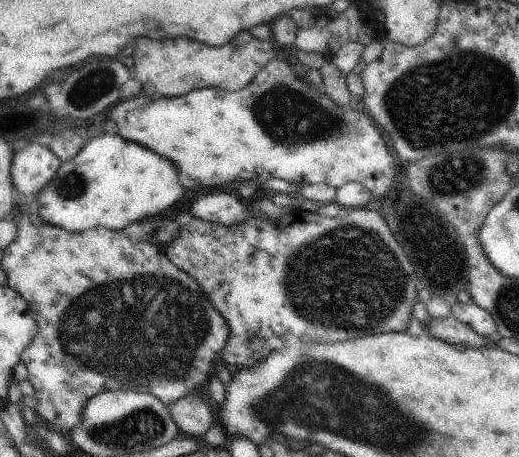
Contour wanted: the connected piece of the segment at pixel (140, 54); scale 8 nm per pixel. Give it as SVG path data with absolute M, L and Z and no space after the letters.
M239 32L229 44L215 48L189 38L175 40L135 40L135 76L141 80L142 93L148 100L180 97L188 92L216 88L224 91L240 91L255 75L275 59L271 41L257 40L249 32Z

